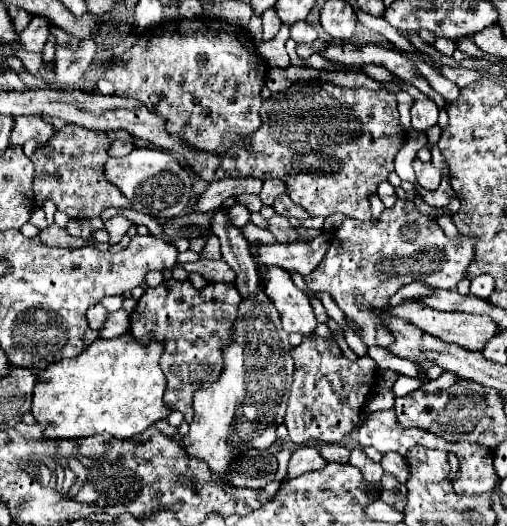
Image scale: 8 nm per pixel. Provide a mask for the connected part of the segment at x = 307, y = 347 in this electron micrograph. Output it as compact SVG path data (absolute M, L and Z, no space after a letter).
M303 337L301 345L291 347L289 353L295 363L289 407L283 417L289 439L297 445L307 441L341 441L357 427L357 411L375 385L377 363L369 355L351 361L333 337Z

